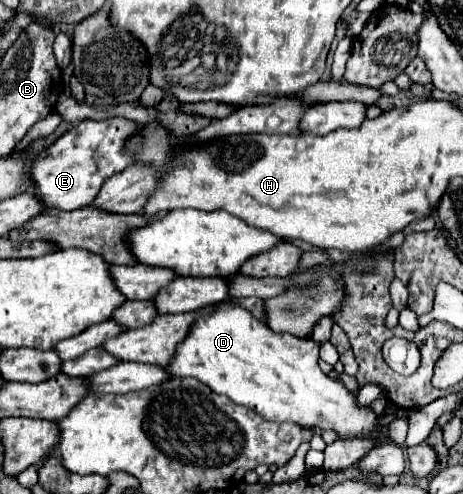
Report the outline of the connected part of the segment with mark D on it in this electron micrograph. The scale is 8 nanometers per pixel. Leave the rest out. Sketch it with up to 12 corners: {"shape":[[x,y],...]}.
{"shape":[[237,305],[167,367],[275,423],[389,441],[319,343]]}

